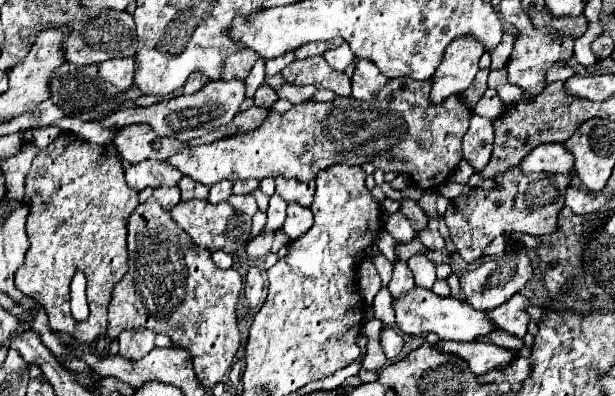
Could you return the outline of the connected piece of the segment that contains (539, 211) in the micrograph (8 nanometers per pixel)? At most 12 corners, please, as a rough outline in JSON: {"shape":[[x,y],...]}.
{"shape":[[501,172],[449,202],[465,262],[509,232],[557,232],[571,176]]}

